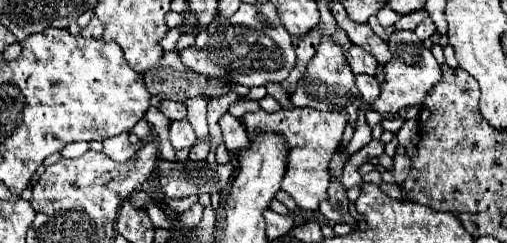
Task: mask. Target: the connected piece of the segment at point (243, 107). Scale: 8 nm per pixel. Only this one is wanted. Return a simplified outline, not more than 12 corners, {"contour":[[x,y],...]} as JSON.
{"contour":[[236,101],[228,113],[242,119],[250,111],[258,111],[256,101]]}

